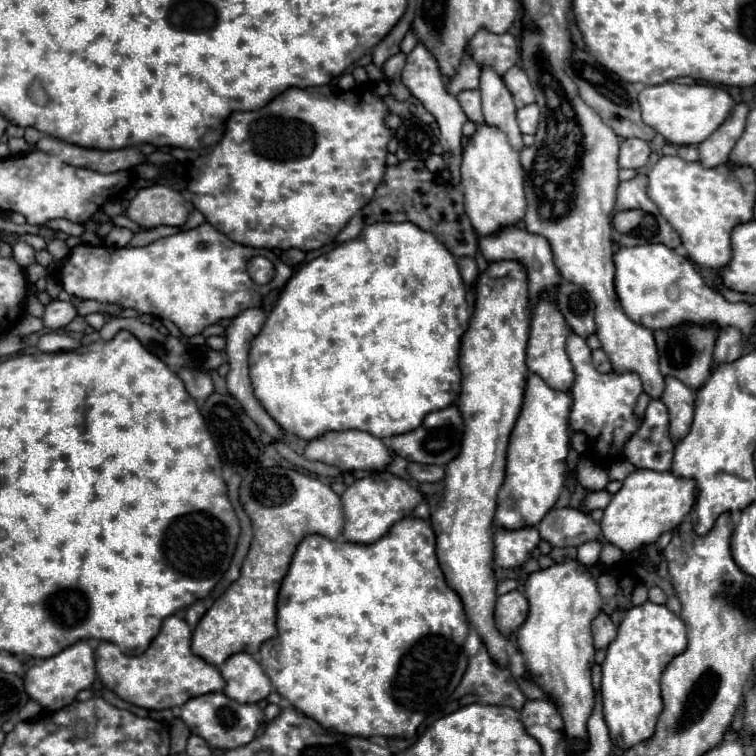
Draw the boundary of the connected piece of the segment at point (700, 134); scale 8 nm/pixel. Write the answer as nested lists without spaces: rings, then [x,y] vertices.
[[[672,81],[644,87],[638,93],[638,103],[642,111],[642,121],[674,145],[702,143],[706,137],[710,137],[710,133],[714,133],[714,129],[718,129],[718,125],[722,125],[722,121],[726,121],[734,105],[732,97],[724,87],[700,85],[700,83],[680,85]]]

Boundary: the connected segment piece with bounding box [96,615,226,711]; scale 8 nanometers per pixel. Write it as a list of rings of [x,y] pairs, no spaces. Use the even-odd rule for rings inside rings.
[[[170,615],[166,617],[166,621],[162,621],[162,629],[154,637],[150,647],[138,657],[122,655],[118,651],[114,653],[114,643],[104,641],[96,649],[97,678],[108,689],[112,689],[120,699],[136,707],[154,711],[180,707],[190,697],[222,691],[226,681],[222,679],[216,667],[212,667],[202,657],[190,651],[190,637],[192,637],[190,625],[184,619]]]

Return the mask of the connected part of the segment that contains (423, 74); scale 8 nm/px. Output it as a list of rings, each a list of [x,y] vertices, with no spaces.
[[[420,41],[412,53],[406,57],[406,65],[402,69],[402,81],[406,85],[406,89],[412,93],[412,97],[416,97],[424,109],[428,113],[434,115],[438,129],[440,129],[440,145],[442,149],[446,149],[444,153],[444,161],[448,165],[448,171],[452,175],[452,183],[460,183],[460,153],[462,153],[462,125],[468,121],[468,117],[464,115],[462,107],[458,105],[458,99],[454,95],[448,93],[446,89],[446,77],[440,73],[438,61],[436,57],[428,51],[428,47]]]

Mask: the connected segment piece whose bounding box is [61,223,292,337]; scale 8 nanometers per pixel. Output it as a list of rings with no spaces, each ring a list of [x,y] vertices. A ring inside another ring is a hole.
[[[210,223],[158,239],[146,247],[94,247],[82,243],[72,249],[61,267],[61,283],[66,293],[102,303],[118,303],[124,309],[168,319],[184,337],[194,337],[220,319],[234,319],[244,309],[258,307],[264,295],[272,289],[282,289],[290,275],[292,267],[282,263],[272,251],[238,245]],[[256,255],[264,255],[274,263],[278,281],[256,285],[248,277],[246,265]]]

